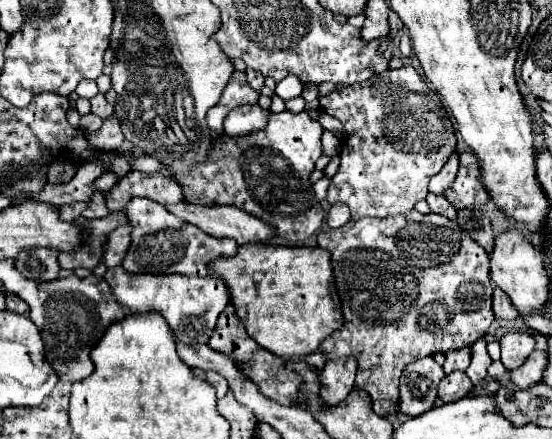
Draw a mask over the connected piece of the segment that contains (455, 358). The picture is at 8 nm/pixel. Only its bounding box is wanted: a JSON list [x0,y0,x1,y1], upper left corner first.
[442,348,470,374]

